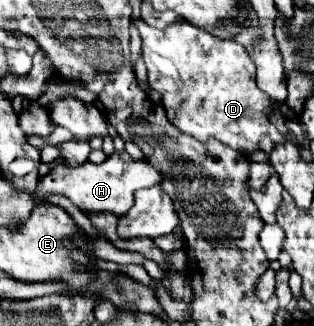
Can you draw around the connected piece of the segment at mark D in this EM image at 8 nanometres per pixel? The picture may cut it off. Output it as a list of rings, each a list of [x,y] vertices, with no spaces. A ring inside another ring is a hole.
[[[141,19],[135,25],[143,39],[149,85],[161,93],[169,121],[203,143],[219,139],[241,153],[259,151],[263,133],[275,131],[269,119],[273,101],[257,87],[255,65],[247,51],[233,41],[219,41],[191,23],[173,23],[163,31],[145,25]]]

